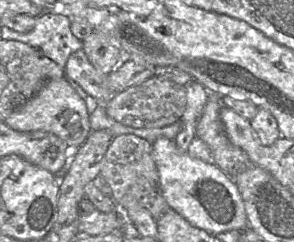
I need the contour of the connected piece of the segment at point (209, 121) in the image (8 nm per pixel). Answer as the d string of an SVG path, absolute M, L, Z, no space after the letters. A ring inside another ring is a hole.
M209 92L207 103L196 125L195 137L209 147L214 164L233 178L251 164L247 154L228 138L220 119L222 107L221 97Z

